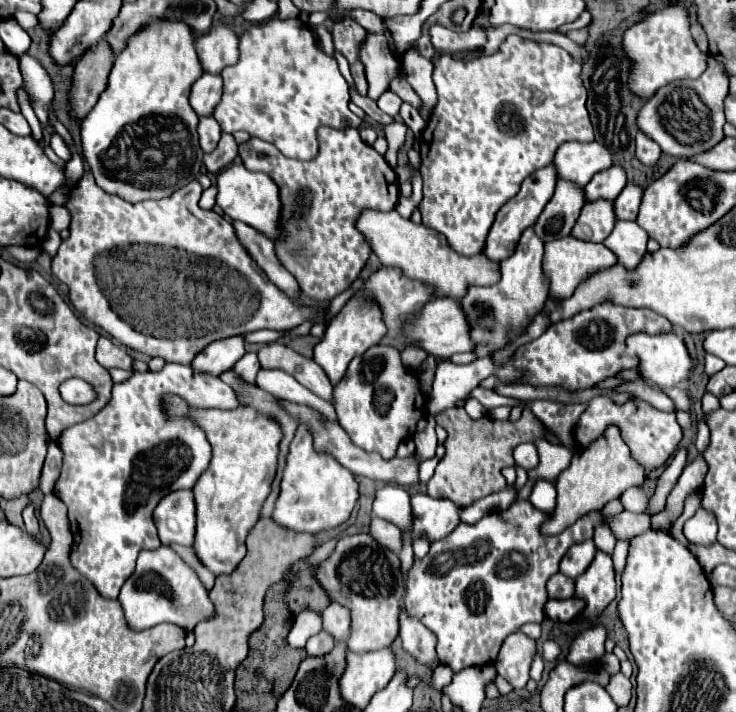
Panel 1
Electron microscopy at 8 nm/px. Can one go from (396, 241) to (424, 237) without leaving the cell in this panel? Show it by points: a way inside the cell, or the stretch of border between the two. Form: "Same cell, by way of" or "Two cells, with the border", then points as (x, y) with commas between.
Same cell, by way of (410, 236)

